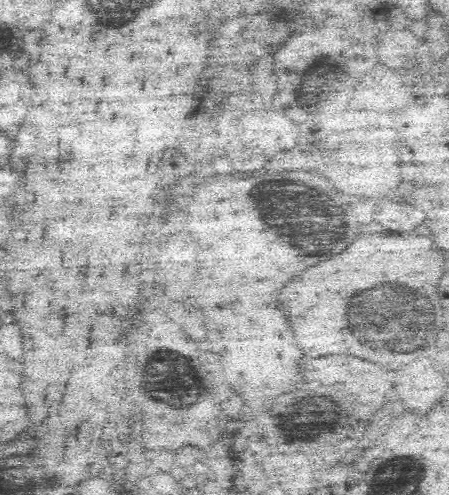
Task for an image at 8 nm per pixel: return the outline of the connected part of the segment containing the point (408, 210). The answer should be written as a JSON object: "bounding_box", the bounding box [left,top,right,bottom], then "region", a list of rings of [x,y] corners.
{"bounding_box":[376,202,422,232],"region":[[[384,202],[378,212],[376,220],[382,224],[382,228],[392,230],[392,232],[406,232],[414,230],[422,222],[422,214],[416,210],[414,204],[388,204]]]}

